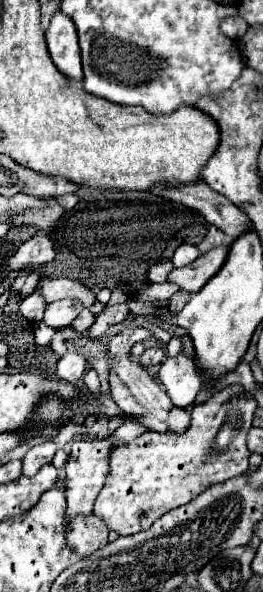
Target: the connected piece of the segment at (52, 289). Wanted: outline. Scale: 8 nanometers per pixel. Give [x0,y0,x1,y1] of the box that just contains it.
[37,277,107,315]

